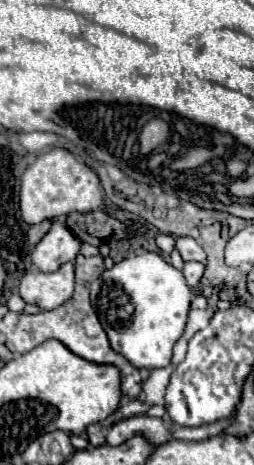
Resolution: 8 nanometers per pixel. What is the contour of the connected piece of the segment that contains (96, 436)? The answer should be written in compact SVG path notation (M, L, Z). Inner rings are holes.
M100 423L90 425L90 427L86 429L86 435L88 435L90 445L94 445L94 447L98 447L98 445L104 445L104 443L106 443L106 439L104 439L104 431L102 431Z

